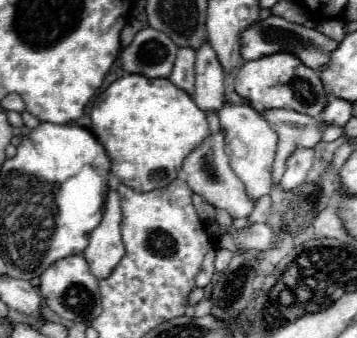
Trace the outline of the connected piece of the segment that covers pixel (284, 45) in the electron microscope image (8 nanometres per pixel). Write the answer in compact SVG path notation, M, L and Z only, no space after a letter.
M269 16L267 20L259 22L253 28L243 30L243 34L241 34L243 60L255 60L255 58L263 58L269 54L277 54L277 52L287 52L287 54L297 56L307 68L311 68L315 72L321 72L321 68L329 62L329 56L337 46L339 46L339 42L327 38L325 34L317 32L315 28L305 28L301 24L287 22L285 18L279 18L279 16Z

